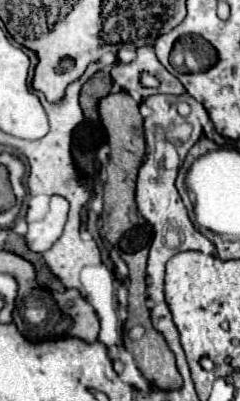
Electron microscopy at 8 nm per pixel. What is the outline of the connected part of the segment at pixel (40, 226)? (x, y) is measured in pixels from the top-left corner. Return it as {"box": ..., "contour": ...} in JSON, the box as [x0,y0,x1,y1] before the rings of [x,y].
{"box":[26,195,68,253],"contour":[[[60,195],[50,197],[50,211],[44,220],[30,223],[26,233],[28,247],[36,253],[48,251],[54,241],[62,235],[62,227],[66,223],[66,213],[68,213],[68,201]]]}

